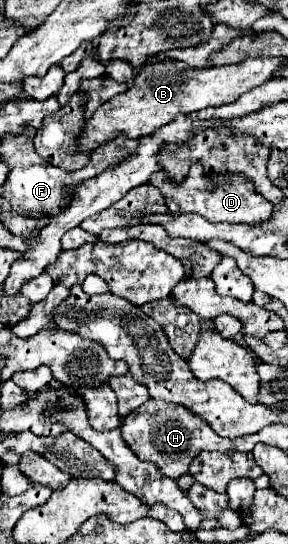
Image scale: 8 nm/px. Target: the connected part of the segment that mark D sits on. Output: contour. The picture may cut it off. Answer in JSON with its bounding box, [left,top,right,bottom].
[148,163,272,225]

